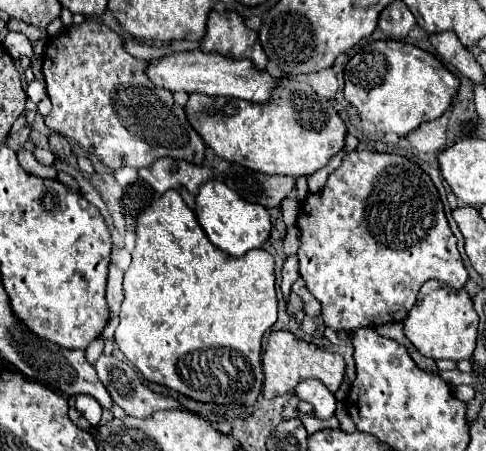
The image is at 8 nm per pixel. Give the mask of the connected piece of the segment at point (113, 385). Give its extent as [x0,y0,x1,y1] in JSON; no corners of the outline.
[95,354,187,418]

